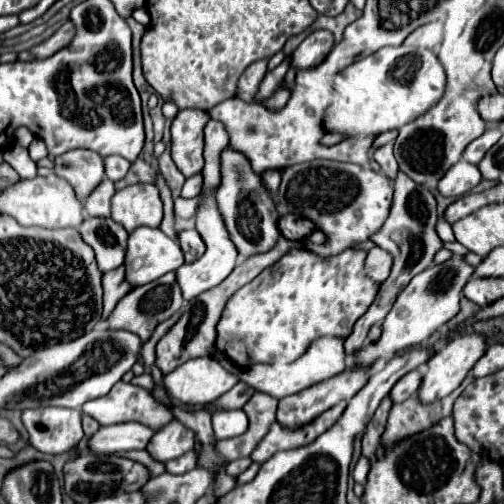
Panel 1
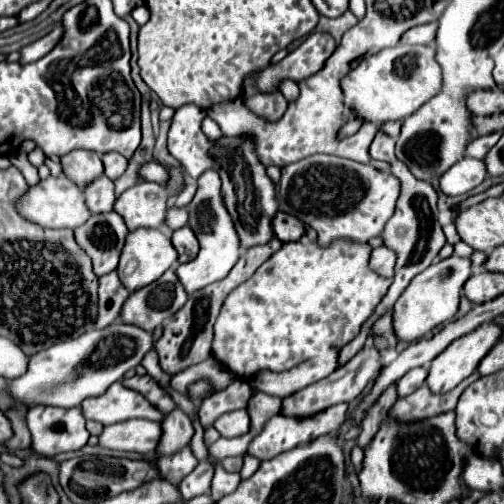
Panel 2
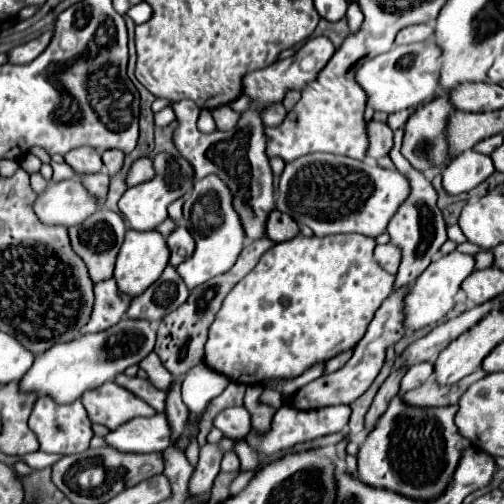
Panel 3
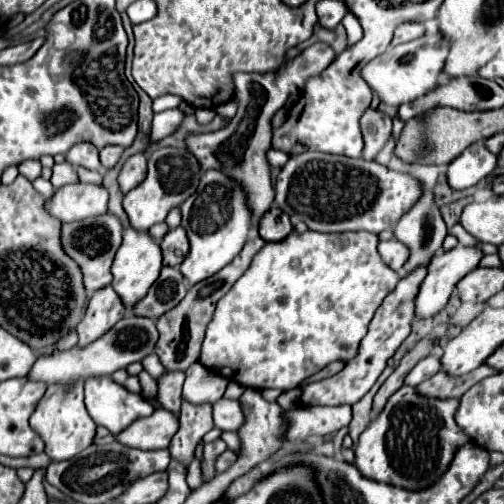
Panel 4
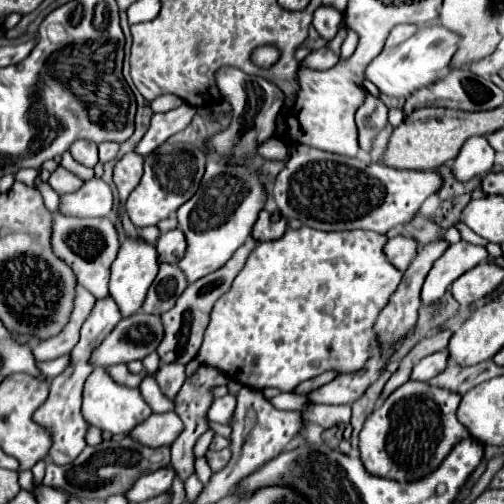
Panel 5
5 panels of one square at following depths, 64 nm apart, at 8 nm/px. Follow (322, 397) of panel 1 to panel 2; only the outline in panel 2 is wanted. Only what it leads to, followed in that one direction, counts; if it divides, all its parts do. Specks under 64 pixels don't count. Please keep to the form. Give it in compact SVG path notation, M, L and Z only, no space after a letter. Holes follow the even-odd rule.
M362 348L352 360L348 360L344 366L340 366L336 372L332 372L332 376L328 376L324 380L318 380L318 382L306 386L304 390L284 398L280 414L282 416L290 416L290 418L310 418L310 416L330 408L334 404L340 404L340 402L348 402L350 404L362 394L362 390L378 374L378 370L380 370L378 350L376 348Z

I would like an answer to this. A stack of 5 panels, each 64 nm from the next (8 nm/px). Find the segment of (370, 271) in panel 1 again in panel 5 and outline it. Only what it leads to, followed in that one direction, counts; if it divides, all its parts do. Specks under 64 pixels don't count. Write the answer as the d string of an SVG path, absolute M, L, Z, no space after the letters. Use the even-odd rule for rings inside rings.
M396 236L390 238L384 246L384 256L388 258L388 262L392 266L396 266L400 272L406 272L406 268L410 266L410 262L416 256L416 242L404 236Z

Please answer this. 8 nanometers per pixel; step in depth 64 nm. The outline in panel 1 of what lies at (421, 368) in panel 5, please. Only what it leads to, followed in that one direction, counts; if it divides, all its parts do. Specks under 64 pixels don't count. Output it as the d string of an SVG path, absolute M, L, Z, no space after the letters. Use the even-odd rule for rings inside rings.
M416 370L408 372L406 376L402 376L402 378L394 384L394 388L390 390L392 402L394 402L394 404L400 404L400 402L412 398L412 396L416 394L418 386L420 386L420 378L422 378L422 374L416 372Z

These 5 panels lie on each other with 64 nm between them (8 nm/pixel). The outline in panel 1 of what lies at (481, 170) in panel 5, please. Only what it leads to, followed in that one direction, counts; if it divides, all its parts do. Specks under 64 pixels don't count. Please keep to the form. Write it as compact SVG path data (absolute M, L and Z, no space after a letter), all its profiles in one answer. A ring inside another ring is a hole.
M460 160L438 182L438 190L442 196L456 198L456 196L464 196L466 192L470 192L480 180L482 180L482 176L480 176L478 166L468 164L466 160Z

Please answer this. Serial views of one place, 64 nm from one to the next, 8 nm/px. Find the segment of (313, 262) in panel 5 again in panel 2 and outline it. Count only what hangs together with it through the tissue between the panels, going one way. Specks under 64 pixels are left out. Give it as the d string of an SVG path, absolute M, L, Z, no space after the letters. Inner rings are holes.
M336 240L330 248L320 248L316 242L288 242L262 264L258 274L240 284L232 294L228 294L222 312L214 324L214 356L236 372L238 378L250 380L258 370L284 370L300 364L312 350L322 346L338 346L348 344L360 330L362 322L374 312L376 304L386 294L392 280L378 276L368 268L372 248L368 244L354 244L348 240Z

